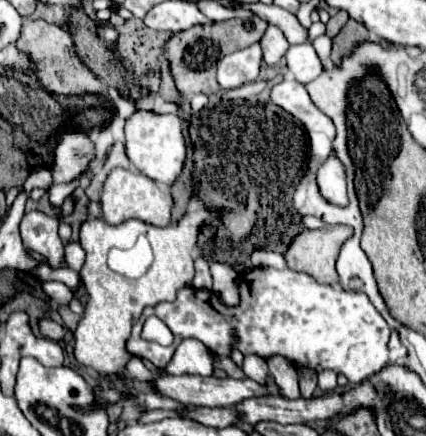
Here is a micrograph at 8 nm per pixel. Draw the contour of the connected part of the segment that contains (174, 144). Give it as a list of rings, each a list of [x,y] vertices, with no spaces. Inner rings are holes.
[[[137,111],[125,123],[125,145],[127,155],[135,169],[145,177],[171,187],[187,159],[185,137],[181,131],[181,119],[177,115],[155,115],[151,111]]]

